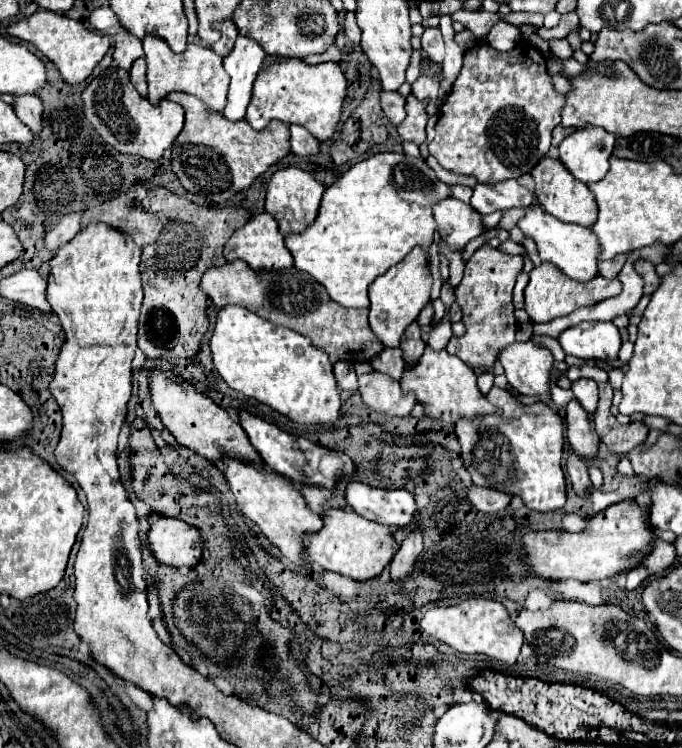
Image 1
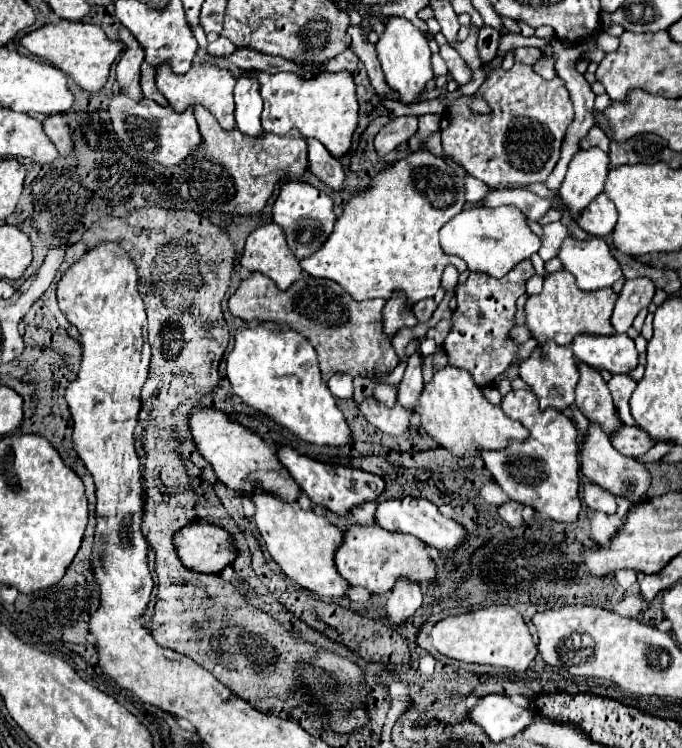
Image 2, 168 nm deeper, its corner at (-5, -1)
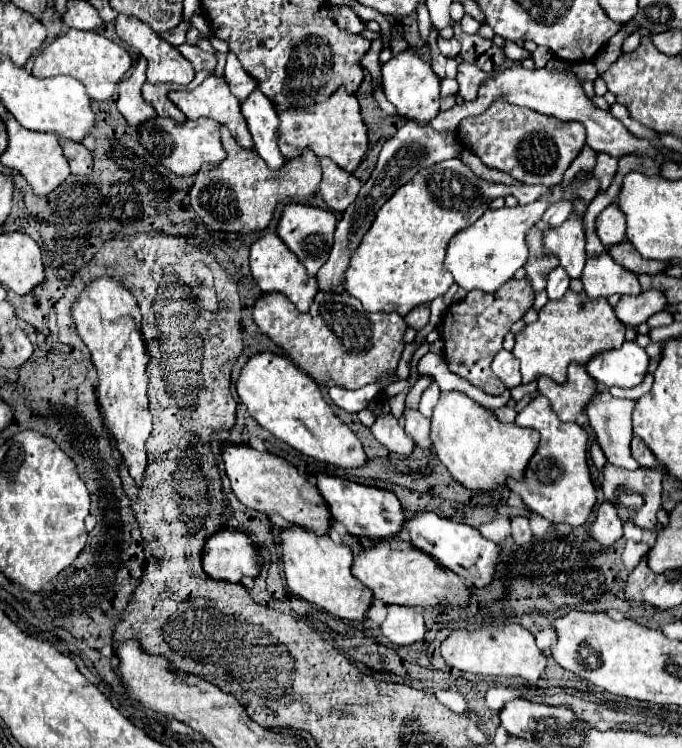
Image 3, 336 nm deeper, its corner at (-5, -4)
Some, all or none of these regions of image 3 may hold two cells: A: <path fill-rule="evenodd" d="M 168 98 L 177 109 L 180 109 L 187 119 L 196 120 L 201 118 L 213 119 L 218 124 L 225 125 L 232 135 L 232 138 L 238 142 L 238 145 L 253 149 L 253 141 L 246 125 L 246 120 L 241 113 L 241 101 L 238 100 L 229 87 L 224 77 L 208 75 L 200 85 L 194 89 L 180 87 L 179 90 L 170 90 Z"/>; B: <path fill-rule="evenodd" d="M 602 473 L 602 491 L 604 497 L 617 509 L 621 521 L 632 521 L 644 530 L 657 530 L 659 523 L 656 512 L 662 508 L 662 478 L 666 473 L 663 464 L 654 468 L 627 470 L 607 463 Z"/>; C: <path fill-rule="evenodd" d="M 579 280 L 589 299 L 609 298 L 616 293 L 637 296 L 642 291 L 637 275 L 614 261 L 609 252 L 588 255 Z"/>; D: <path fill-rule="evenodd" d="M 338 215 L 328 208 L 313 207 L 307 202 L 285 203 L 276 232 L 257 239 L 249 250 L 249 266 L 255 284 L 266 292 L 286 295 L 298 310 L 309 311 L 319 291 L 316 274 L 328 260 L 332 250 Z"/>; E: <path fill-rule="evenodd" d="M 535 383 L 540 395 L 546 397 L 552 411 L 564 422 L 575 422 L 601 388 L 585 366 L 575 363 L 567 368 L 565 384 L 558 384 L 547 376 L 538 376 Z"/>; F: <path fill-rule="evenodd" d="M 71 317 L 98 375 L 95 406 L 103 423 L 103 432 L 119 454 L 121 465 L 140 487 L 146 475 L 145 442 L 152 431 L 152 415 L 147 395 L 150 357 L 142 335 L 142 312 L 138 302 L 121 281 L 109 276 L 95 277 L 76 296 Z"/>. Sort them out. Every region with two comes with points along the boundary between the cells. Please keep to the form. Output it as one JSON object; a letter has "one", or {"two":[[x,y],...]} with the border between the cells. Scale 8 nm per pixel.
{"A":"one","B":"one","C":"one","D":{"two":[[276,232],[280,240],[297,257],[304,268],[311,275],[315,276]]},"E":"one","F":"one"}

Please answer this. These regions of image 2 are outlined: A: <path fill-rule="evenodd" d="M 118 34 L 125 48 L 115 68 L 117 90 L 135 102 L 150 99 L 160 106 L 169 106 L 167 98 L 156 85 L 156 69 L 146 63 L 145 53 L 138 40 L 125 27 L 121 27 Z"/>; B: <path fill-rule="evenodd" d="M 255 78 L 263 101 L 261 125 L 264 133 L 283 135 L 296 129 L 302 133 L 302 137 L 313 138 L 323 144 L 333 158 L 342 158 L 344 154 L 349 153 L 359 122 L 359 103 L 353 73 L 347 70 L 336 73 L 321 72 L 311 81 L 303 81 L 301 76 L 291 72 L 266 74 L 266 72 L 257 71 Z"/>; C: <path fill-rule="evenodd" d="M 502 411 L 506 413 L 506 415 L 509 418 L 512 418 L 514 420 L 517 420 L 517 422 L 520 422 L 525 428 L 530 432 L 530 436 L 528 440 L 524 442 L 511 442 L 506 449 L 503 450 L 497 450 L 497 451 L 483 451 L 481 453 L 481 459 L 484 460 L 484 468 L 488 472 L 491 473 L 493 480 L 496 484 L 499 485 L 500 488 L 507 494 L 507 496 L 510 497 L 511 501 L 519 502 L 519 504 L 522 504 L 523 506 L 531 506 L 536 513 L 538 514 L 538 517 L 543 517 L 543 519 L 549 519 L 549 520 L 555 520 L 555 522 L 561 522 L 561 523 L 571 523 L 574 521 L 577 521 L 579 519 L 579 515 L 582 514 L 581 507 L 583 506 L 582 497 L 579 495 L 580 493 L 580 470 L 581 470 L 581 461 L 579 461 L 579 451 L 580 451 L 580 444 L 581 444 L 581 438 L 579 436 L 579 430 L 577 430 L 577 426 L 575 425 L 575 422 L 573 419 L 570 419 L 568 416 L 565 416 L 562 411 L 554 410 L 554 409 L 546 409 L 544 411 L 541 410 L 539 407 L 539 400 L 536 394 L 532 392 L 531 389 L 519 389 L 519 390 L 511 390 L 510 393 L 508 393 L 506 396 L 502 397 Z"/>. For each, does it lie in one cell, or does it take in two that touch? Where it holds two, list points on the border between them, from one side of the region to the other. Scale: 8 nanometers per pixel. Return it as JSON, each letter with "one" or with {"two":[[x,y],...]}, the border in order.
{"A":{"two":[[144,60],[140,65],[139,85],[145,98]]},"B":"one","C":"one"}

